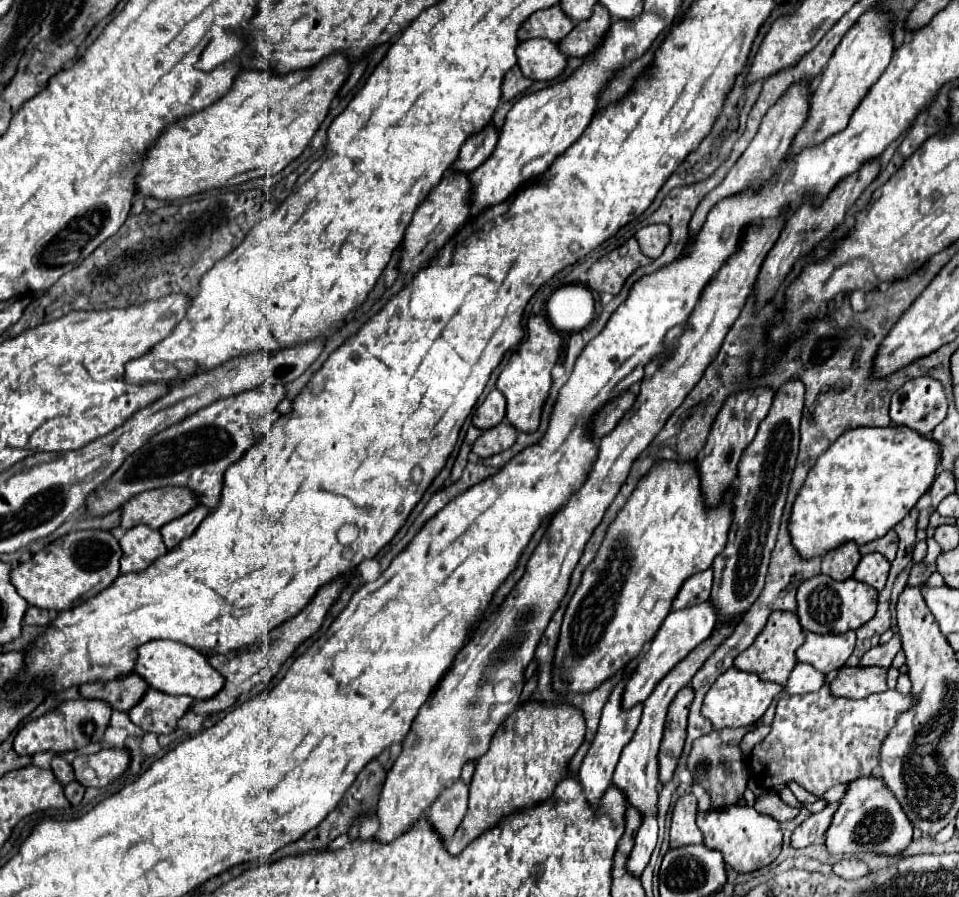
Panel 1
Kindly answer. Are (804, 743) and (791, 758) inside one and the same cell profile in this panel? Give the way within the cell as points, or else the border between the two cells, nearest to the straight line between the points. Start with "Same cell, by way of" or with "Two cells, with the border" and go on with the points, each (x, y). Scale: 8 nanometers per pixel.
Same cell, by way of (799, 749)

